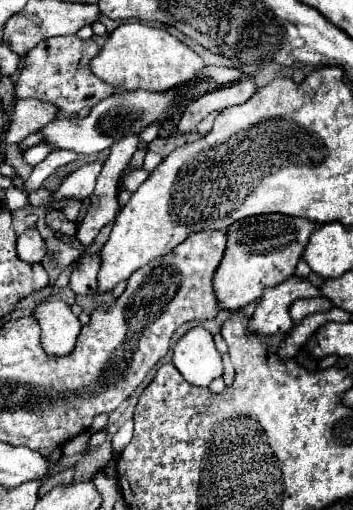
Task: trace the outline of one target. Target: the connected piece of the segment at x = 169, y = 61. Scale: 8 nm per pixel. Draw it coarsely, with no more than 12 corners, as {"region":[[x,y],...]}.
{"region":[[122,23],[90,71],[118,93],[176,89],[202,59],[164,29]]}

